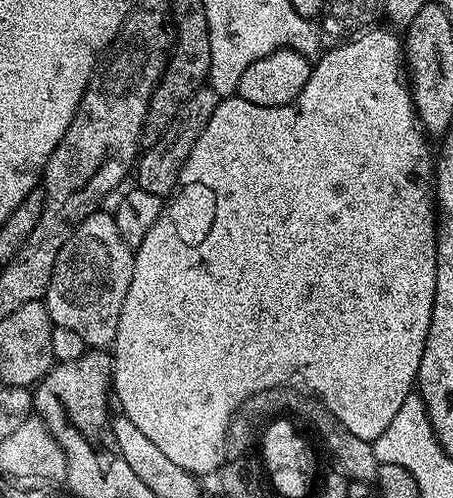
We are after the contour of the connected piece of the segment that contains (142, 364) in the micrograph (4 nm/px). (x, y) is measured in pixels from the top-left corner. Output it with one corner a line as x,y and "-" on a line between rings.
372,27
355,37
354,40
336,43
331,49
324,51
319,59
314,61
308,82
304,89
291,104
273,106
257,106
247,102
239,95
228,96
220,99
217,110
213,110
213,118
201,130
185,166
181,170
179,185
166,197
161,214
149,234
145,234
145,242
141,242
139,248
134,249
133,255
133,282
129,282
129,294
125,294
125,302
121,306
121,318
117,322
117,334
113,345
113,396
119,399
122,415
129,418
162,452
173,462
173,466
181,466
181,470
203,478
212,472
225,460
225,445
227,443
227,427
230,425
231,416
250,395
265,391
267,388
275,388
279,385
290,385
294,376
300,380
304,389
310,390
320,401
323,402
339,420
341,426
355,434
358,438
373,442
385,431
385,426
393,422
397,410
401,410
401,402
412,395
419,378
419,367
421,366
421,354
425,354
425,342
429,334
429,322
433,314
433,298
437,286
437,250
435,249
435,237
437,235
437,205
433,195
433,173
436,161
433,159
433,148
429,143
420,123
419,117
415,115
415,103
411,100
411,89
405,79
405,48
394,31
386,27

